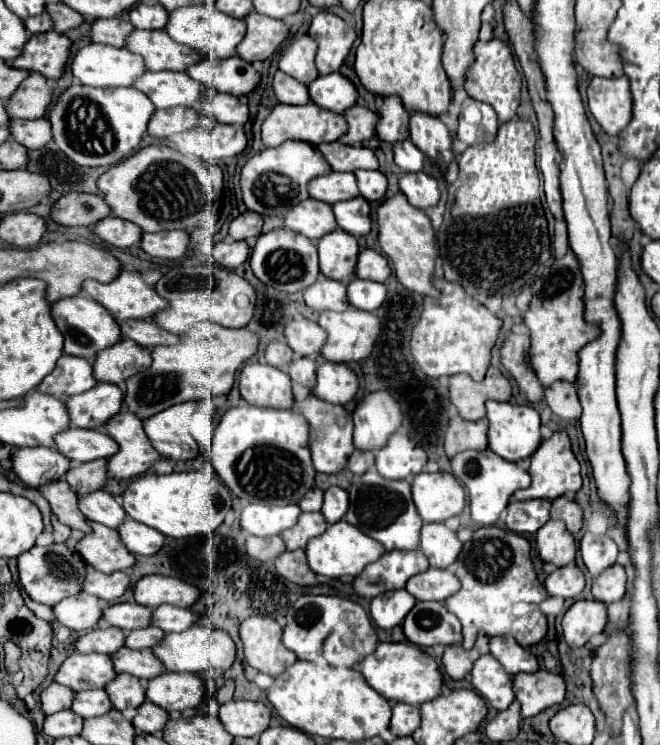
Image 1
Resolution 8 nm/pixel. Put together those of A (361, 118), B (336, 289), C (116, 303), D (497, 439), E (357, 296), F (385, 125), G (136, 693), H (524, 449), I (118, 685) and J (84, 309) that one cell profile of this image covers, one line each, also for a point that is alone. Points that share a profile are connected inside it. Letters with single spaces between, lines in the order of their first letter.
A
B
C
D H
E
F
G I
J

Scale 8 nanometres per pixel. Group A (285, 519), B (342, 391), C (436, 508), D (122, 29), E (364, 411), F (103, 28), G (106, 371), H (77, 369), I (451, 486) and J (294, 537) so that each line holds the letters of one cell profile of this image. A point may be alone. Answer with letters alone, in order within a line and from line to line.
A
B
C I
D F
E
G
H
J

